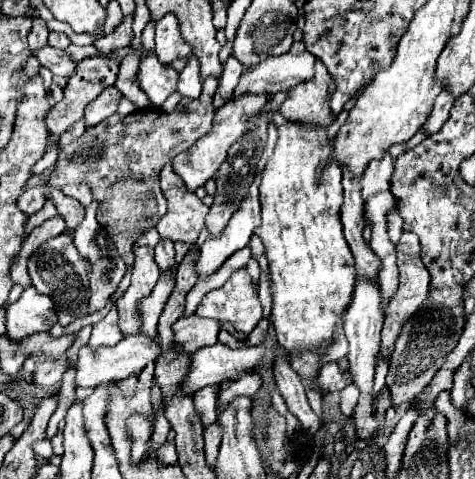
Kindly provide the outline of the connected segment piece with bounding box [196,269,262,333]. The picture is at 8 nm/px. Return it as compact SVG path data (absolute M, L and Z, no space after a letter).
M246 269L236 271L224 287L206 293L196 315L230 321L238 331L250 333L262 319L262 305Z

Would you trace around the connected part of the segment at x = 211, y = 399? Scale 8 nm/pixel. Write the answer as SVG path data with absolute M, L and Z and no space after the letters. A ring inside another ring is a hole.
M204 387L202 391L196 391L194 393L194 405L196 405L196 411L202 419L202 425L212 425L216 421L216 393L214 393L214 387Z

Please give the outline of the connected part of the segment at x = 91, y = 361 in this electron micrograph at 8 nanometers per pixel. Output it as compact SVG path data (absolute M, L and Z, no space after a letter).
M130 335L124 337L116 347L98 347L92 349L88 345L84 345L80 349L80 357L76 363L76 385L80 387L96 387L104 381L120 381L126 379L128 375L138 375L148 363L156 363L158 357L162 355L160 349L160 341L158 339L150 339L150 335Z

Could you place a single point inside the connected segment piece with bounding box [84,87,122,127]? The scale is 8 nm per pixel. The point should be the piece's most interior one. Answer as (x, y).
(106, 103)

